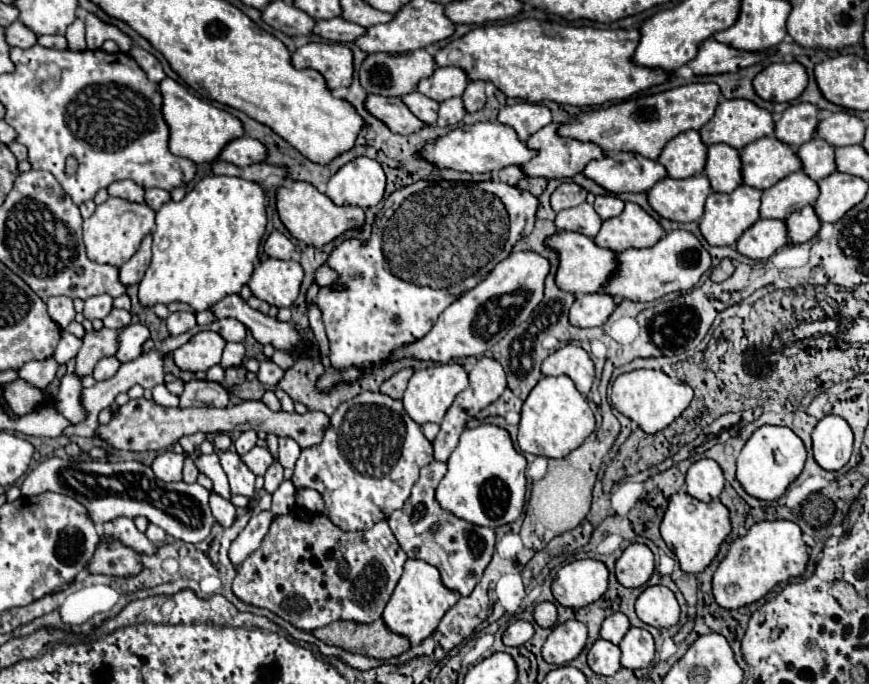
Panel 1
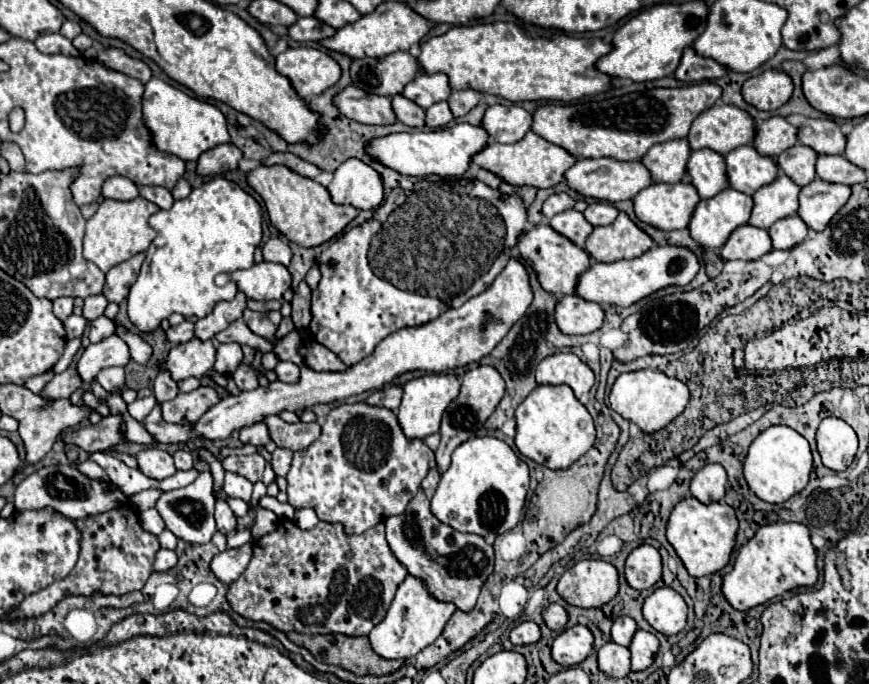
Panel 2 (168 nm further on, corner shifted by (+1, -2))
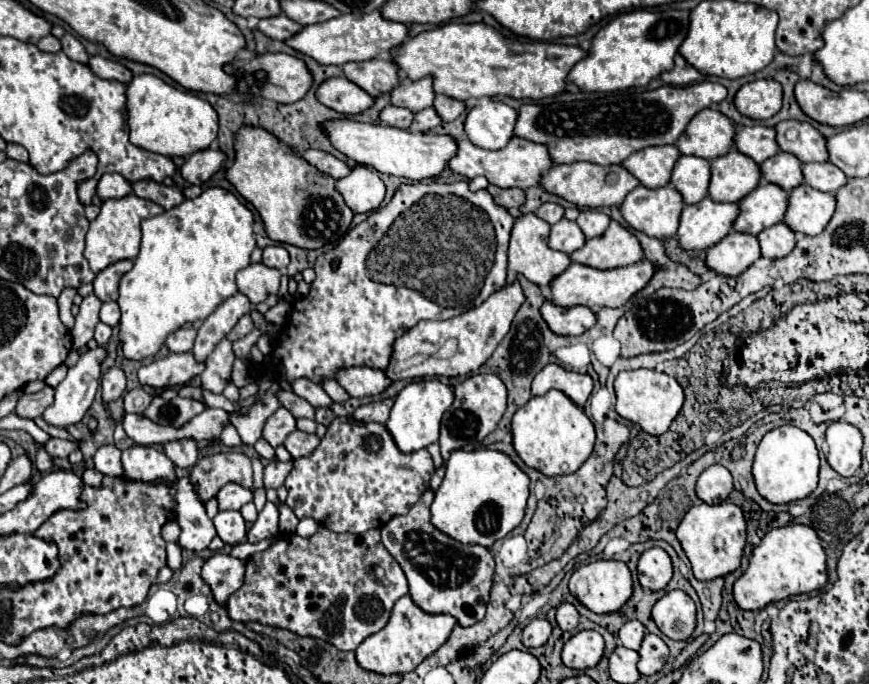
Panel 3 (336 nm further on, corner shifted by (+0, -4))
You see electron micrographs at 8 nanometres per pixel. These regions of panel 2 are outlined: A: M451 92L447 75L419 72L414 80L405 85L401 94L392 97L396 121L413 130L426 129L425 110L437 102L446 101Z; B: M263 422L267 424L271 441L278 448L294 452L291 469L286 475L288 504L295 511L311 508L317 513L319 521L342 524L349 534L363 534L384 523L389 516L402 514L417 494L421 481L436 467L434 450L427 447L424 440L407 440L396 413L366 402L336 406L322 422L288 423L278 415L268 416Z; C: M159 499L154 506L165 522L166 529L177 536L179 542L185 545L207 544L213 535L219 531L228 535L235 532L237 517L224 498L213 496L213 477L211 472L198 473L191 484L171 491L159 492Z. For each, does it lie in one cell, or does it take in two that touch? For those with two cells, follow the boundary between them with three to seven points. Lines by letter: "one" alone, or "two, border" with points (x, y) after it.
A: two, border (400, 94), (413, 101), (425, 109)
B: two, border (320, 422), (320, 433), (318, 436), (307, 447), (294, 453)
C: two, border (216, 499), (213, 518), (218, 530)

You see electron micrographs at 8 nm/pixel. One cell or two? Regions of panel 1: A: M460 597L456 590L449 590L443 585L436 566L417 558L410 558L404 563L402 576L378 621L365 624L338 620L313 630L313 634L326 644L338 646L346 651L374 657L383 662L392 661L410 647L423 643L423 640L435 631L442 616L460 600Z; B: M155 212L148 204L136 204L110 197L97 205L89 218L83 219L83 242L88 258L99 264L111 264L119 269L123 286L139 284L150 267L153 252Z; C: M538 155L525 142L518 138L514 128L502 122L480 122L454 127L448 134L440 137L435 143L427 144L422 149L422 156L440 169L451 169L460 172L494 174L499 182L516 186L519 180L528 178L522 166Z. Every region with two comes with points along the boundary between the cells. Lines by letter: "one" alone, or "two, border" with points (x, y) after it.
A: two, border (382, 617), (381, 619), (393, 631), (405, 635), (411, 646)
B: two, border (151, 232), (141, 240), (133, 254), (118, 268)
C: two, border (521, 167), (514, 164), (507, 165), (494, 174)

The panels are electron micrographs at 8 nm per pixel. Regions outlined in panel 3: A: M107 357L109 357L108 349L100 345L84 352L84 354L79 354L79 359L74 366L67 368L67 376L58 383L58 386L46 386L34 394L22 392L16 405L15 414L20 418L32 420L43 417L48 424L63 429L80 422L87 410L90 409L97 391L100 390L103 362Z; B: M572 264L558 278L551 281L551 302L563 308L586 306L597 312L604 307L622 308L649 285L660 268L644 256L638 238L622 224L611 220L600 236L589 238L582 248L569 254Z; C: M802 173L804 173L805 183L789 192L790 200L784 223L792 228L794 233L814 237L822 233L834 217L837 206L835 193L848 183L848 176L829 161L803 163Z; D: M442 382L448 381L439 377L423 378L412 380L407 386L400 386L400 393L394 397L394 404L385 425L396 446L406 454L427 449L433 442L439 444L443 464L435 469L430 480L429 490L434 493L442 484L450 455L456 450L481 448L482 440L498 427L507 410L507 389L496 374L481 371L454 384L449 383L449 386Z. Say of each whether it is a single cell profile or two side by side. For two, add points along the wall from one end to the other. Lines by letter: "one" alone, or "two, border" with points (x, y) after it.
A: two, border (55, 387), (53, 401), (43, 412), (43, 416)
B: two, border (644, 257), (628, 265), (609, 267), (607, 269), (591, 267), (576, 261), (572, 262)
C: two, border (804, 183), (808, 183), (822, 191), (834, 193)
D: two, border (453, 384), (453, 401), (441, 416), (437, 441)

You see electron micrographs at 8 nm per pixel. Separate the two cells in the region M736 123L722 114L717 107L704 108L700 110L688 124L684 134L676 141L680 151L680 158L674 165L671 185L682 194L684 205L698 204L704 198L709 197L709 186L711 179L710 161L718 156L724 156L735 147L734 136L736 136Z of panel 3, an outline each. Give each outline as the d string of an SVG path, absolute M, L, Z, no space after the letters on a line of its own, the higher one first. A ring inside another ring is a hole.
M717 107L700 110L676 141L680 155L700 156L714 160L735 147L736 123L722 114Z
M681 155L674 165L671 185L682 194L684 205L698 204L709 197L711 164L700 156Z

